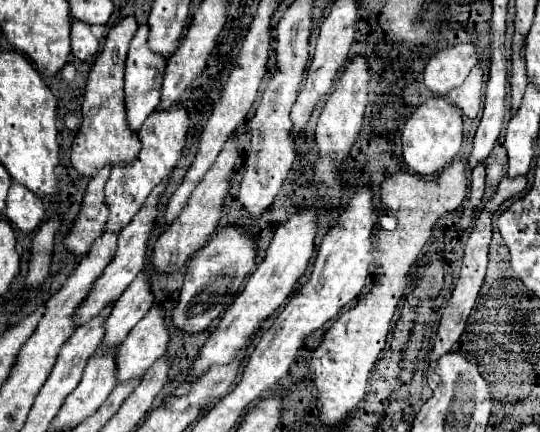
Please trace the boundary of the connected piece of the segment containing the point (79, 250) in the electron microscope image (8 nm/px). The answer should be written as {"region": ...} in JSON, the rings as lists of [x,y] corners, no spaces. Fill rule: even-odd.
{"region":[[[110,167],[98,171],[88,183],[84,193],[80,213],[64,237],[64,247],[74,255],[86,255],[94,239],[100,237],[104,223],[108,219],[108,209],[104,205],[104,185],[110,177]]]}

